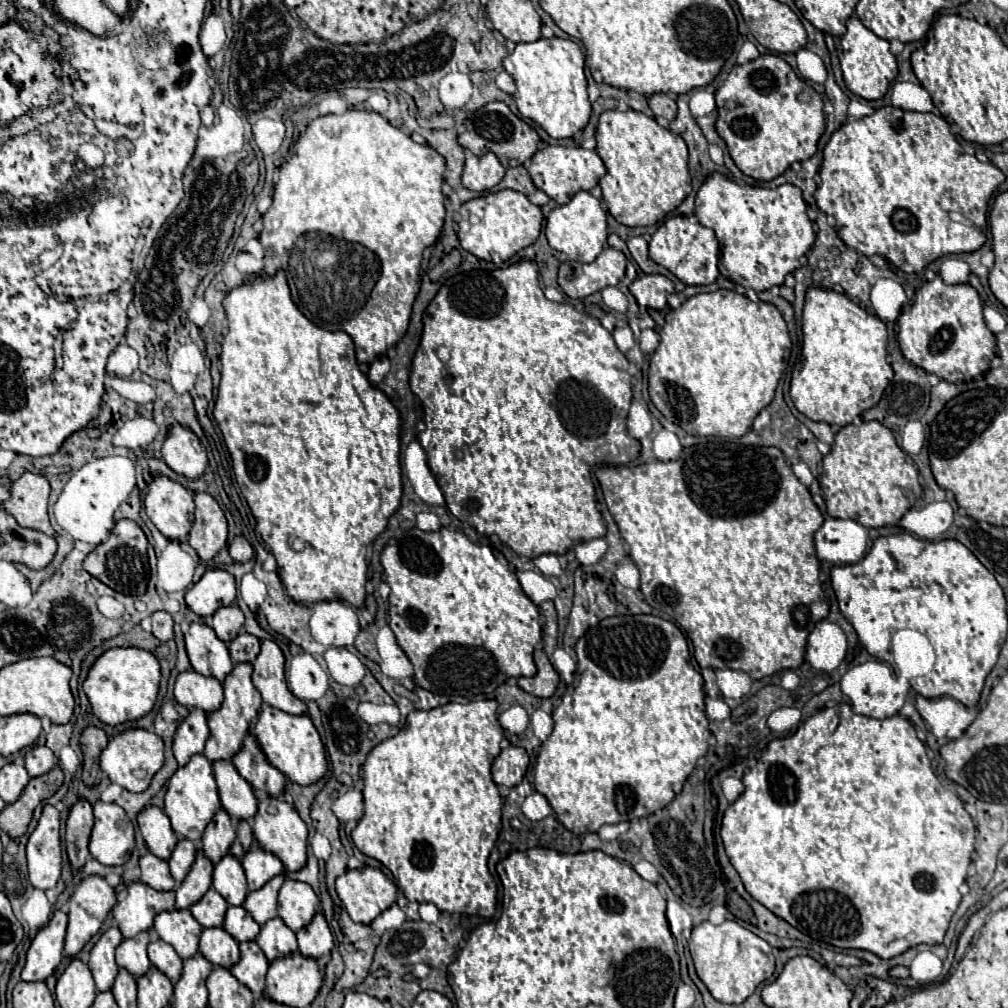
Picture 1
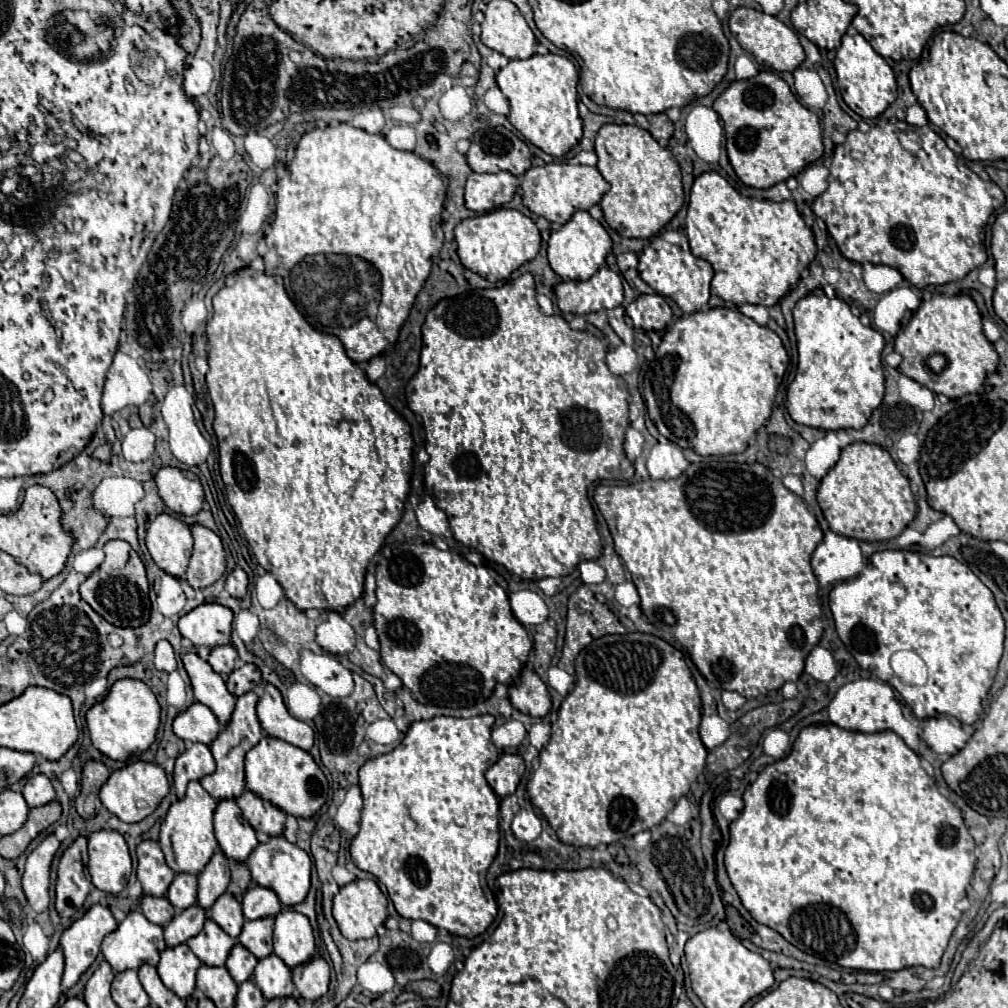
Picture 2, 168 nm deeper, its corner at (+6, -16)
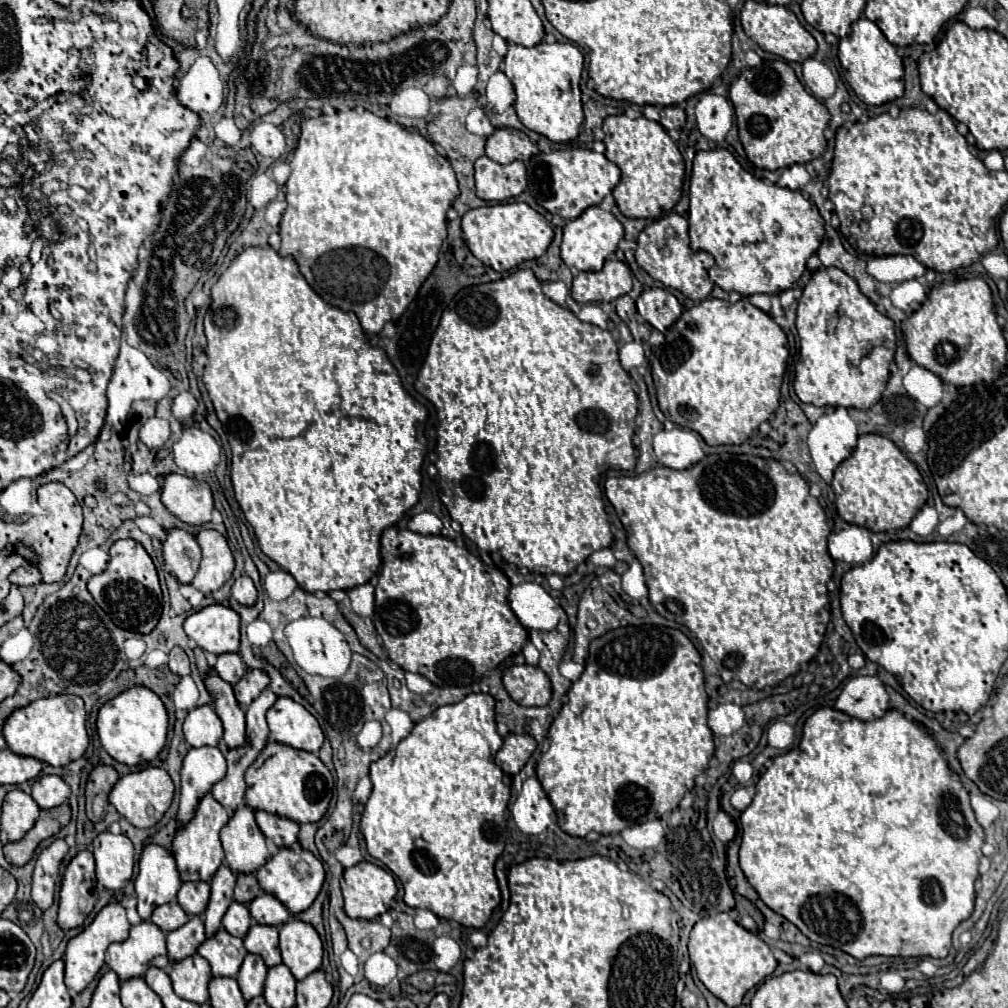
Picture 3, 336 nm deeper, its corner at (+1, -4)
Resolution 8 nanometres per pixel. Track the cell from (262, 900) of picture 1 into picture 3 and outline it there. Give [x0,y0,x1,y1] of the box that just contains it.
[244,924,282,966]

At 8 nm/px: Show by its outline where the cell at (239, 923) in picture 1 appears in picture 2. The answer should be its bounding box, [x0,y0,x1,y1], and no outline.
[225,944,257,984]

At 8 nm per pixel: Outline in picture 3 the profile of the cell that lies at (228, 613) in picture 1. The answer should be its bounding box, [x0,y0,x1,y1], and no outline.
[214,652,248,684]

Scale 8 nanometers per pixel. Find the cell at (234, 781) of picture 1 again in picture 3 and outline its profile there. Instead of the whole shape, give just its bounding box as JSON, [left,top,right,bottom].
[220,804,268,874]

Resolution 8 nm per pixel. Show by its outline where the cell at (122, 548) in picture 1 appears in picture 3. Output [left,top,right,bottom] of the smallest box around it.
[88,540,162,634]

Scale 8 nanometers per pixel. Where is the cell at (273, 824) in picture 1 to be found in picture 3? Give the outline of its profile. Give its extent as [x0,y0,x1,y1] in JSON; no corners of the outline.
[256,846,324,914]

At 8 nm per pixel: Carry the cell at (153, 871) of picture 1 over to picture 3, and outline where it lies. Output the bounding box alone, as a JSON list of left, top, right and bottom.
[150,900,188,932]

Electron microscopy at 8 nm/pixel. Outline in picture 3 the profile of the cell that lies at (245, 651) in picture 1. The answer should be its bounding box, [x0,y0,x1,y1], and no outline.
[234,670,270,706]

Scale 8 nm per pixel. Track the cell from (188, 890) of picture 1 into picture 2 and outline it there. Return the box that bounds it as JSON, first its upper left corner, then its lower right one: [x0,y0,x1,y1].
[165,904,205,948]

